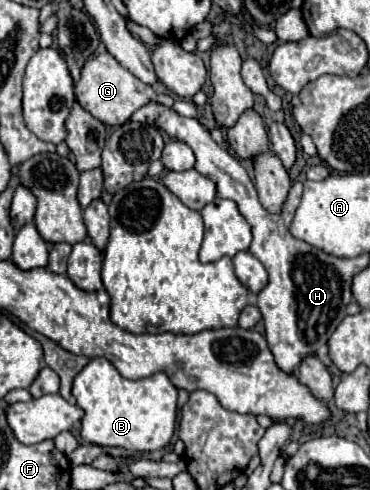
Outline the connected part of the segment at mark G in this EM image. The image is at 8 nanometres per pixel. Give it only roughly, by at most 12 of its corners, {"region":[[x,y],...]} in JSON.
{"region":[[110,53],[86,61],[78,103],[110,127],[170,95],[136,79]]}

